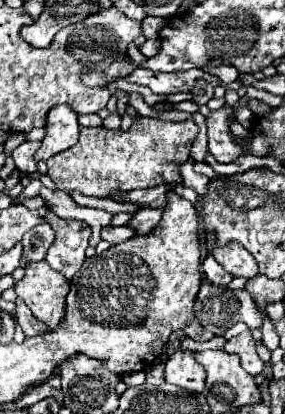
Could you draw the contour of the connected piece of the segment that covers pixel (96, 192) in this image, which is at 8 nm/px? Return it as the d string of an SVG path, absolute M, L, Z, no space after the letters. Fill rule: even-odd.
M140 116L130 130L106 130L82 128L80 140L74 148L68 148L48 160L48 176L56 182L58 190L80 192L84 196L108 198L112 192L130 192L136 188L152 188L158 184L172 184L178 188L178 196L186 198L194 206L198 204L198 194L182 184L178 164L190 158L190 146L198 134L198 126L192 120L172 122L160 118Z

